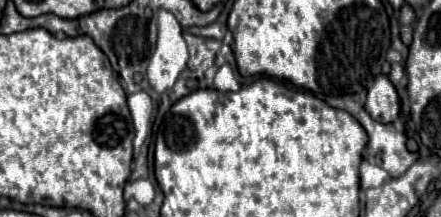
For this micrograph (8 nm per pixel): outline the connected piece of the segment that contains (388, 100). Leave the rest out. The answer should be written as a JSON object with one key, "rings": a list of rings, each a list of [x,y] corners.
{"rings":[[[380,75],[374,85],[368,89],[368,101],[366,111],[376,119],[378,123],[394,123],[400,115],[398,105],[398,93],[388,77]]]}

